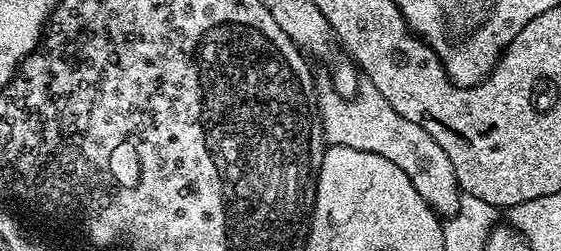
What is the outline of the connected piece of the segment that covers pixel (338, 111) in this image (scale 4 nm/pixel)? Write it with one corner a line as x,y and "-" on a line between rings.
363,82
353,97
341,95
333,89
319,90
318,112
329,146
344,145
348,149
364,149
364,153
380,153
380,157
388,157
392,165
408,173
408,181
416,185
416,193
424,197
435,215
449,217
456,213
464,192
458,185
452,161
448,161
448,153
444,153
444,149
432,141
423,127
400,117
400,113
396,113
396,109
392,109
392,105
380,97
371,83

